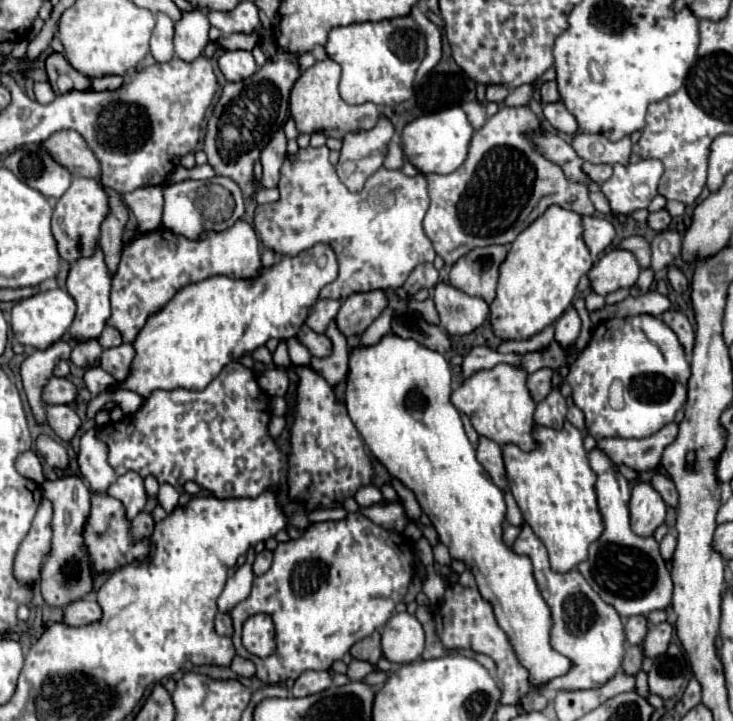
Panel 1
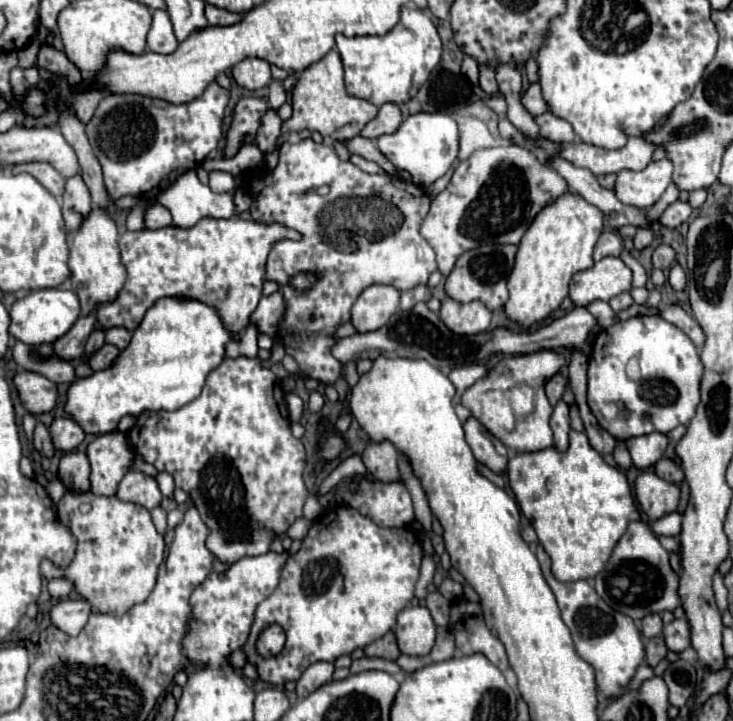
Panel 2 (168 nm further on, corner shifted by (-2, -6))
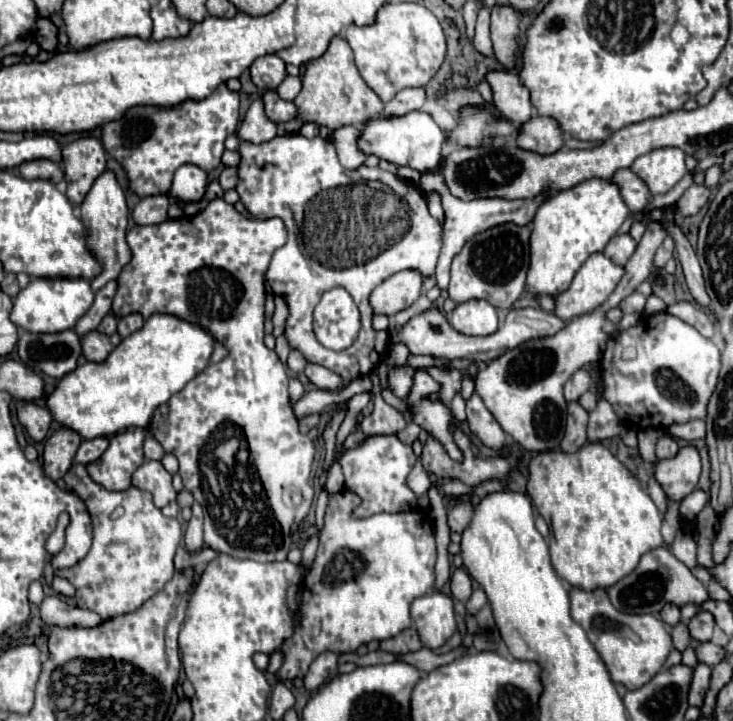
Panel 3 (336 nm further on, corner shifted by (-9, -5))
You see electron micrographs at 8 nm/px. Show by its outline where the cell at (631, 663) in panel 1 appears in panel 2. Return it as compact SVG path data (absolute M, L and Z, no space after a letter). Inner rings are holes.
M658 635L658 637L652 637L646 641L646 663L656 667L668 653L668 647L664 643L664 637Z

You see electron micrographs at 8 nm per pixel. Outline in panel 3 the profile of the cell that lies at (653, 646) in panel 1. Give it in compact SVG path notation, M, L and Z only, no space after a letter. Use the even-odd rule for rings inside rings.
M699 612L689 620L689 634L695 642L709 642L713 634L713 626L715 626L713 616L709 612Z

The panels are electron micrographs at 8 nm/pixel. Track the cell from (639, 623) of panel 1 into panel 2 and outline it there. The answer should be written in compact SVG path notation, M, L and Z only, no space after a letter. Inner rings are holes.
M650 613L642 619L642 635L644 637L656 637L662 633L662 617L660 613Z

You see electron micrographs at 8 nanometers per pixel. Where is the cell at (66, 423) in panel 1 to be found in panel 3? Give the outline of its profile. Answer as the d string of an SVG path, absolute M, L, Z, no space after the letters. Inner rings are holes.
M63 426L63 428L55 430L47 438L45 452L43 452L43 472L45 472L45 476L49 476L53 482L63 478L63 474L73 464L73 456L75 456L81 442L83 442L81 434L71 430L71 428Z

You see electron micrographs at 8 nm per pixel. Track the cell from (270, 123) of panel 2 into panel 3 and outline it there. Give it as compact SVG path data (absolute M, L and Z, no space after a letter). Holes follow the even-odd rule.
M269 90L267 94L263 94L263 102L265 102L265 114L267 114L267 118L271 122L275 122L275 124L289 122L297 114L295 104L281 100L275 90Z

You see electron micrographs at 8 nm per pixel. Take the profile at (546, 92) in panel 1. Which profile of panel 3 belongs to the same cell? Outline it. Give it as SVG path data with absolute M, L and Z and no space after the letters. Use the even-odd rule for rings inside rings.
M489 72L487 82L493 88L493 98L497 110L513 120L515 124L523 124L533 116L533 104L529 90L521 84L517 72Z

